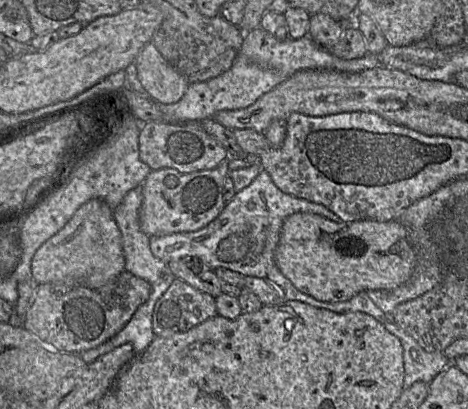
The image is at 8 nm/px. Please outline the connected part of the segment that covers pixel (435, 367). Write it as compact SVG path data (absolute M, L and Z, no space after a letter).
M388 318L384 323L386 329L397 336L403 345L405 367L404 389L417 381L430 383L452 361L443 351L428 352L393 319Z

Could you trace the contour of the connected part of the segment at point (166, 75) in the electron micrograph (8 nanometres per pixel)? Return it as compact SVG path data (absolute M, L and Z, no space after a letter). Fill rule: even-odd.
M146 44L135 63L142 86L157 103L175 104L186 93L189 78L168 63L154 44Z

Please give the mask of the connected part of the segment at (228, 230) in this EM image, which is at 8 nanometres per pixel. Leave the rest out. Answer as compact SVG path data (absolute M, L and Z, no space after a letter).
M262 169L249 186L236 192L219 216L207 226L194 232L152 236L150 249L155 257L165 263L173 260L196 260L213 271L220 267L226 268L245 277L263 279L280 291L284 300L297 300L327 309L327 305L324 306L314 297L299 291L282 274L275 262L275 251L283 223L288 216L298 212L317 214L335 222L343 222L338 215L322 204L284 193L274 184L269 173Z

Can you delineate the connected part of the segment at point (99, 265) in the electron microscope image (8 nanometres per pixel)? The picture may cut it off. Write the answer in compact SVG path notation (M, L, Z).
M101 199L84 203L54 236L44 242L31 261L33 279L41 283L98 289L125 270L122 236L113 210Z

